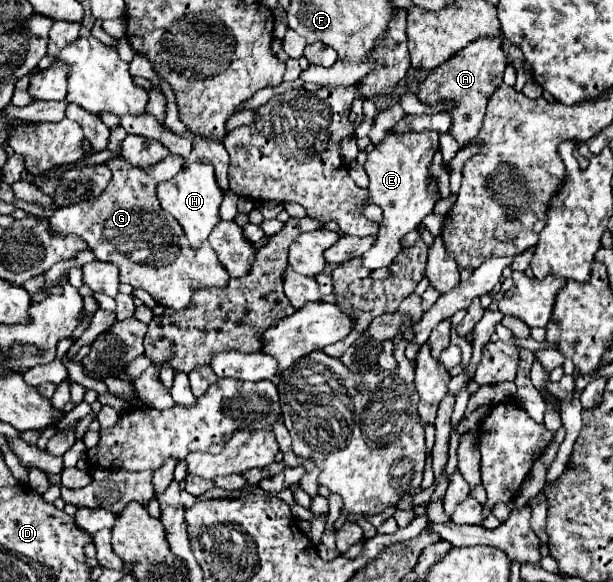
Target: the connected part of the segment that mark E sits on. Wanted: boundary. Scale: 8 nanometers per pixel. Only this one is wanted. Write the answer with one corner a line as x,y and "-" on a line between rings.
394,132
384,138
372,152
368,152
368,160
364,164
366,174
370,176
370,202
382,208
382,222
376,234
374,246
362,256
366,268
376,270
390,266
396,254
402,250
400,238
414,230
424,216
428,216
434,204
440,200
438,192
430,192
430,164
432,156
438,150
438,132

